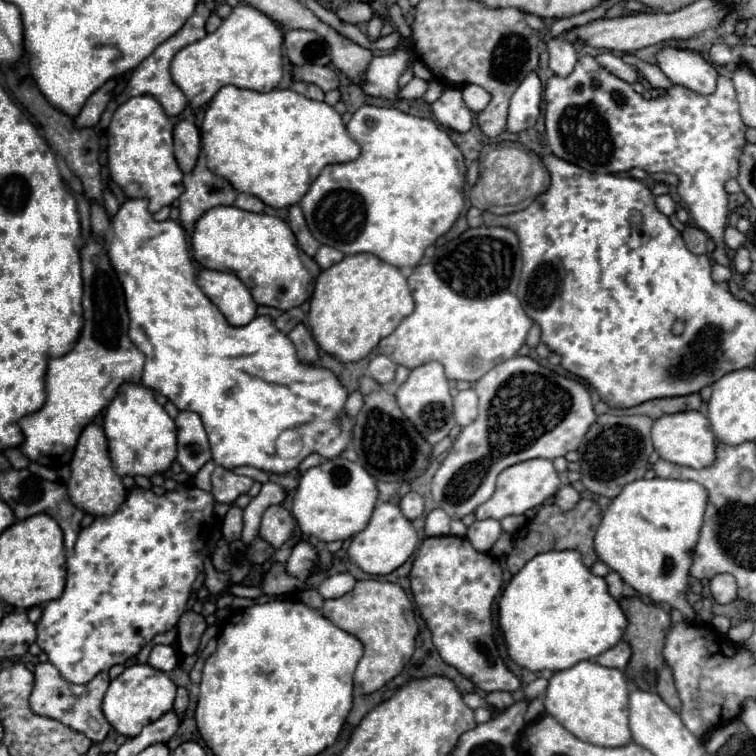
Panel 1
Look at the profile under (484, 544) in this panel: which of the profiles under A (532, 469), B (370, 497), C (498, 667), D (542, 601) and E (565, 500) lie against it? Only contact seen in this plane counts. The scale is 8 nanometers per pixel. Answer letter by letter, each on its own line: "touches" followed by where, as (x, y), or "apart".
A: touches (487, 518)
B: apart
C: touches (474, 546)
D: apart
E: apart

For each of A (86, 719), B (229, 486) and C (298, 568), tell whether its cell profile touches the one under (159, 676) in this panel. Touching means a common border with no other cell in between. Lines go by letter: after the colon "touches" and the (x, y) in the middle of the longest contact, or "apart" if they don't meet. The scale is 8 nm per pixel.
A: touches (101, 706)
B: apart
C: apart

